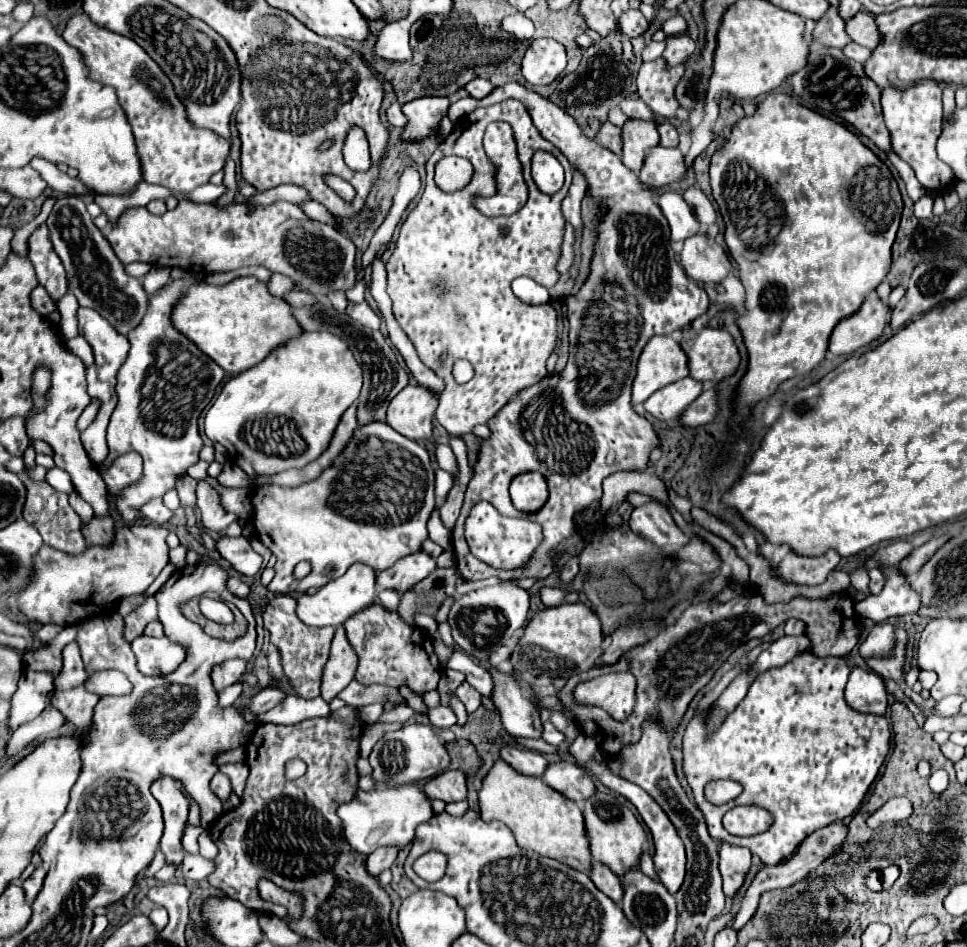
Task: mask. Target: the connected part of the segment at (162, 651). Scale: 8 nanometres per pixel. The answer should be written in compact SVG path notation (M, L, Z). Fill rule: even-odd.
M140 635L132 641L132 651L138 659L138 669L144 675L172 673L186 659L186 649L168 637L154 639Z

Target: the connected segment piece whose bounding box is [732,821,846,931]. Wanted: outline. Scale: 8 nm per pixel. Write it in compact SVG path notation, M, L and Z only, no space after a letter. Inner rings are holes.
M836 821L836 823L828 825L828 829L820 829L820 831L812 833L812 837L808 837L808 839L800 845L798 853L796 853L790 861L780 863L780 865L774 865L774 867L762 867L762 869L758 871L758 875L754 877L752 885L748 887L746 895L744 895L742 907L740 907L738 915L736 915L736 917L734 917L734 921L732 921L732 929L734 929L734 931L740 931L740 929L742 929L742 927L744 927L744 925L754 917L756 907L758 907L758 899L760 899L760 895L762 895L764 891L784 889L784 887L790 887L792 883L800 881L802 877L806 877L814 867L818 867L818 865L820 865L820 863L822 863L830 853L834 853L834 851L840 847L840 843L844 841L844 837L846 837L846 825L844 825L842 821Z

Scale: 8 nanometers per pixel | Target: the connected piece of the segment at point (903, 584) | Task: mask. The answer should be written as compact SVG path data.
M878 565L884 575L884 587L878 595L868 595L856 603L856 613L862 619L871 619L876 623L886 621L896 615L914 615L920 609L920 595L910 587L908 577L900 573L898 567Z

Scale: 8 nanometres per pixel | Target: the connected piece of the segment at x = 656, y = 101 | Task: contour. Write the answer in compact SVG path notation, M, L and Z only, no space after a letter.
M662 59L642 63L638 73L638 95L652 109L654 115L660 117L676 117L678 101L674 99L676 81L680 81L684 73L684 65L666 69Z

